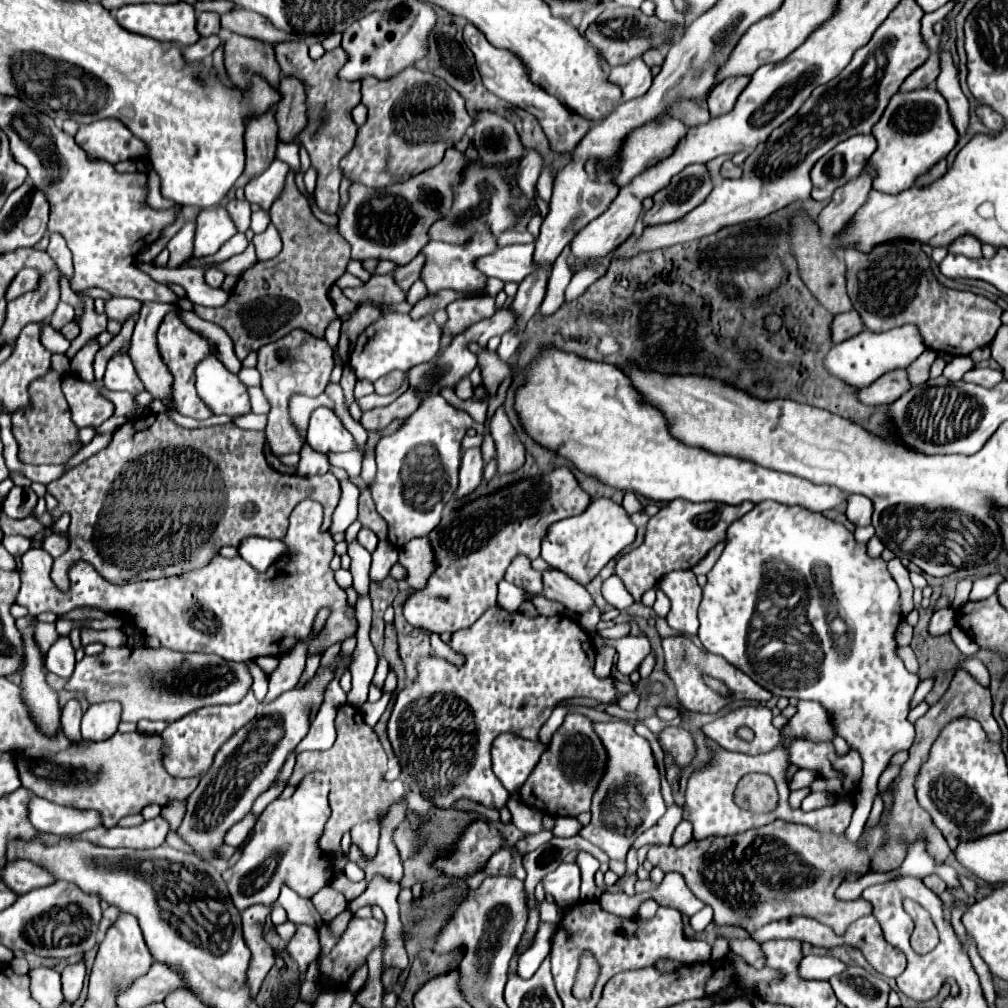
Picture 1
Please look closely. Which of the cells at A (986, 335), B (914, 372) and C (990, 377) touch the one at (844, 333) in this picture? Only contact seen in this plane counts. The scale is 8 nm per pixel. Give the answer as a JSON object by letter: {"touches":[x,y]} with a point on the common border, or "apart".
{"A":{"touches":[859,317]},"B":"apart","C":"apart"}

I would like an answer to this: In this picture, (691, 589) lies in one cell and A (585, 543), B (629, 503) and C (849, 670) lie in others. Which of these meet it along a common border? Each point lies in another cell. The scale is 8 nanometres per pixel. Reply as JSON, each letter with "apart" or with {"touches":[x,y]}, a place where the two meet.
{"A":"apart","B":"apart","C":{"touches":[697,611]}}

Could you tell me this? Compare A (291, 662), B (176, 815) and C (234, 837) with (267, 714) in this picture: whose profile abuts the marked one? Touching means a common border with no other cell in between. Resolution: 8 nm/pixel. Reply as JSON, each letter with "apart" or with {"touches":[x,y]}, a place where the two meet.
{"A":{"touches":[278,697]},"B":{"touches":[183,816]},"C":{"touches":[232,825]}}

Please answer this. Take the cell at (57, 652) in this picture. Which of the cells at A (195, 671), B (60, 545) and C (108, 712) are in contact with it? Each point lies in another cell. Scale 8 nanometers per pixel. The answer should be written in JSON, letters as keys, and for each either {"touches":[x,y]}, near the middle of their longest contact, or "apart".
{"A":{"touches":[73,670]},"B":"apart","C":"apart"}

